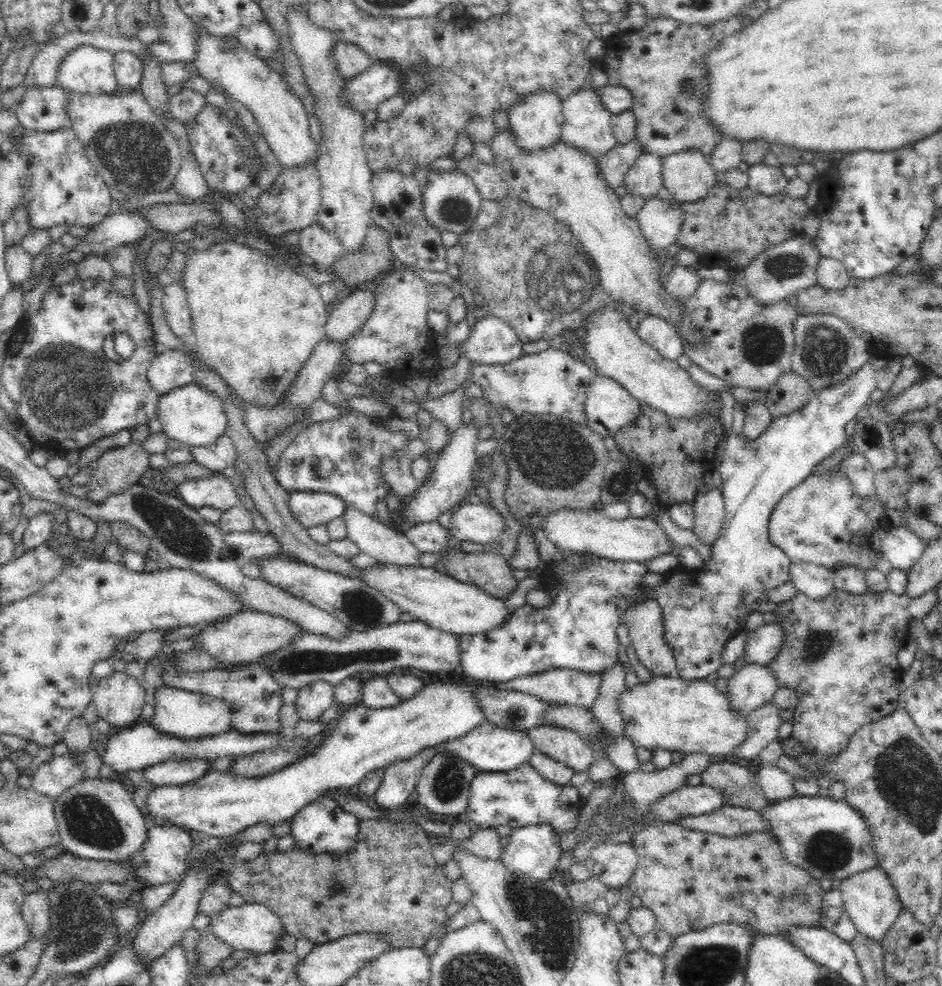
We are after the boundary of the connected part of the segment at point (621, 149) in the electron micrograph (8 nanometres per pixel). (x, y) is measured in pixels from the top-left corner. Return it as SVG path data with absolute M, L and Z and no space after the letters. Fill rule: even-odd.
M634 139L624 145L617 144L615 148L612 148L612 151L597 159L600 177L604 179L604 183L610 189L616 190L623 185L624 174L643 153L642 147Z

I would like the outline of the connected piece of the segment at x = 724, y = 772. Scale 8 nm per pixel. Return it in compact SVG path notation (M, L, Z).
M716 760L701 774L702 783L724 793L730 806L759 811L771 801L763 795L755 773L734 762Z

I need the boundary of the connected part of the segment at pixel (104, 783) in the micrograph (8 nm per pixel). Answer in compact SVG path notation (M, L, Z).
M114 776L112 778L83 778L80 782L74 783L72 788L64 790L53 800L53 811L61 838L60 844L66 848L66 852L78 858L126 861L138 854L144 842L148 840L148 828L146 828L144 815L132 800L132 793Z

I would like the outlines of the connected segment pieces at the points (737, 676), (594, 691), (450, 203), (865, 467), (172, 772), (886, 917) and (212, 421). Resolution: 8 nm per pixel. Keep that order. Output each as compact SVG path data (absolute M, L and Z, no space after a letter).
M744 665L727 680L725 695L736 715L748 717L758 706L773 699L779 687L767 667Z
M556 668L517 676L507 683L499 683L498 687L532 694L548 703L564 702L590 709L598 696L600 681L600 675L594 672Z
M458 170L430 171L426 176L428 181L422 194L422 213L424 217L441 233L452 232L460 236L468 232L476 221L476 216L482 206L482 197L470 176Z
M856 452L848 455L839 462L837 468L841 468L842 474L852 481L852 486L862 498L873 499L876 497L875 470L863 454Z
M183 758L152 764L150 768L144 768L146 780L156 787L181 785L204 776L210 771L210 759Z
M879 867L868 868L843 878L838 888L844 899L846 913L850 915L857 933L872 939L872 941L879 942L884 934L892 928L898 913L903 909L895 886L890 882L884 870Z
M194 382L182 387L175 387L168 394L159 396L156 417L161 422L162 431L172 440L178 440L182 446L208 446L225 434L227 416L222 399L204 390Z

